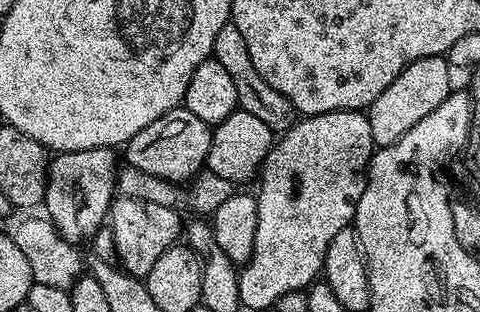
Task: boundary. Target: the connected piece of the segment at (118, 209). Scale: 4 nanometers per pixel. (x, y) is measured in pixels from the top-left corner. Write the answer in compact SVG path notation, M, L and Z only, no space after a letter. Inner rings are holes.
M116 197L109 211L109 224L113 228L115 257L126 273L140 280L146 279L149 268L157 264L157 256L181 238L178 209L161 208L161 204L145 204L145 200Z

